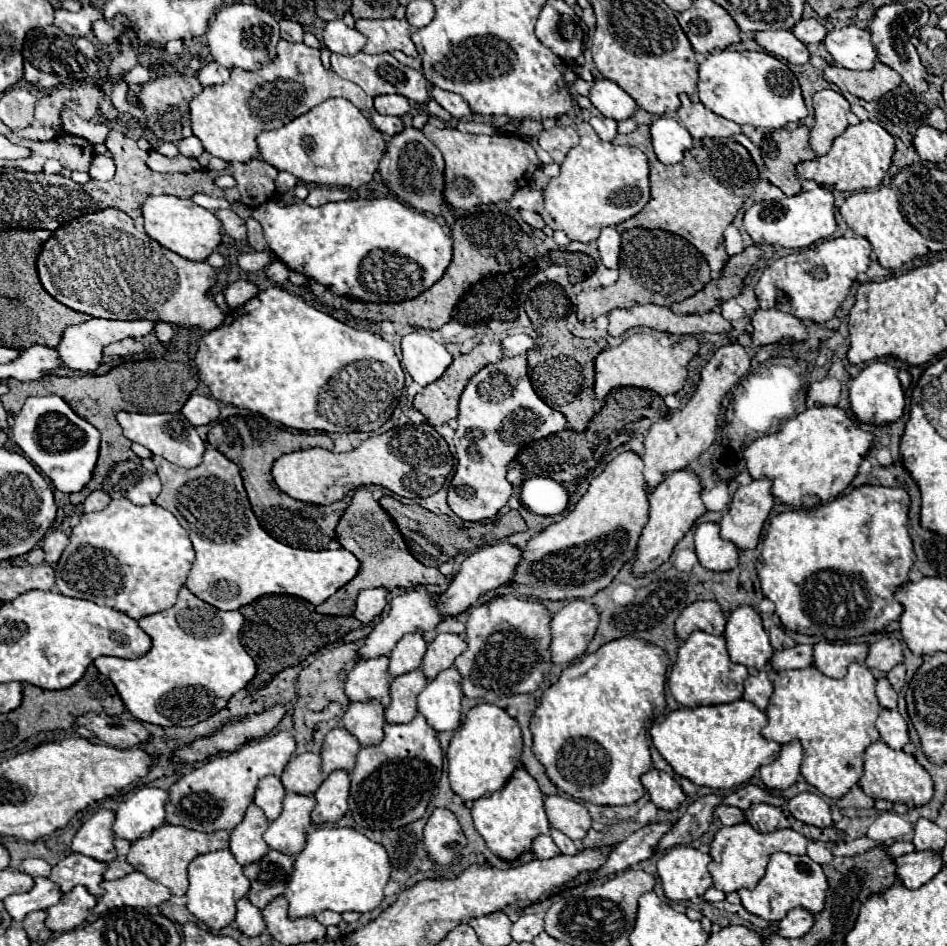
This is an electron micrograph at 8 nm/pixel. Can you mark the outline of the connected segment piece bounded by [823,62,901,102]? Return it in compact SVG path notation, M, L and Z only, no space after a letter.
M875 62L875 66L871 70L859 70L859 72L847 70L841 66L827 66L823 70L823 78L829 84L847 88L853 96L863 98L867 102L877 100L879 96L883 96L885 92L889 92L901 84L901 76L893 68L889 68L881 62Z

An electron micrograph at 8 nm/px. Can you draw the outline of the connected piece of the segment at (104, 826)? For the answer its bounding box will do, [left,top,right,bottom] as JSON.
[73,810,117,862]

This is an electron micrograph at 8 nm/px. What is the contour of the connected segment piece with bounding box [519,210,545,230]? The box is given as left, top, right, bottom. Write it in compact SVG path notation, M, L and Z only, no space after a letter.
M519 210L519 214L521 218L530 226L541 230L545 227L545 222L539 214L526 210Z

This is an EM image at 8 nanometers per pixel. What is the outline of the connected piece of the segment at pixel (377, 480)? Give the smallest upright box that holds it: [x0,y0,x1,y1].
[273,422,453,504]

